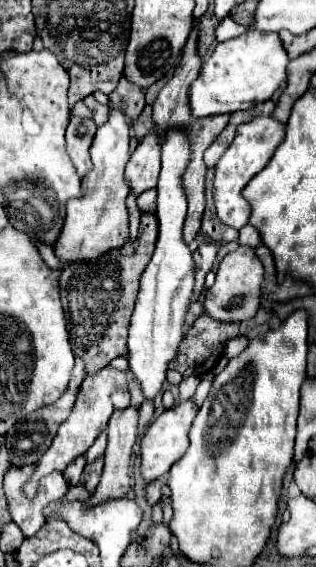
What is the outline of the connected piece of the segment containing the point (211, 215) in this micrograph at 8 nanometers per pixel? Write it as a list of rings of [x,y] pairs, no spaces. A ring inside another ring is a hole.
[[[214,167],[208,169],[206,173],[206,211],[202,219],[202,233],[214,241],[214,243],[228,243],[228,241],[238,241],[238,229],[226,227],[214,211],[214,199],[212,199],[212,181],[214,181]]]

